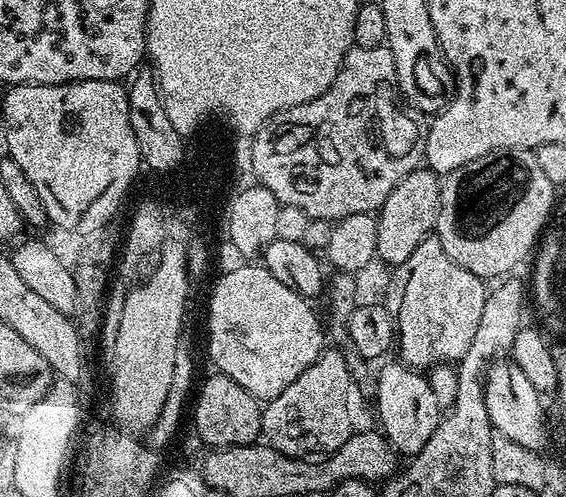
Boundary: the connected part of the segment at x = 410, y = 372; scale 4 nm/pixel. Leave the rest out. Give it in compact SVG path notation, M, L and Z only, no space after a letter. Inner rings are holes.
M401 362L394 364L383 363L382 373L378 376L378 408L376 407L376 420L380 425L380 431L386 437L395 453L406 455L406 458L413 458L418 455L424 446L428 446L428 438L436 430L440 419L440 409L436 402L436 394L432 394L432 386L429 379L421 371L408 368Z

